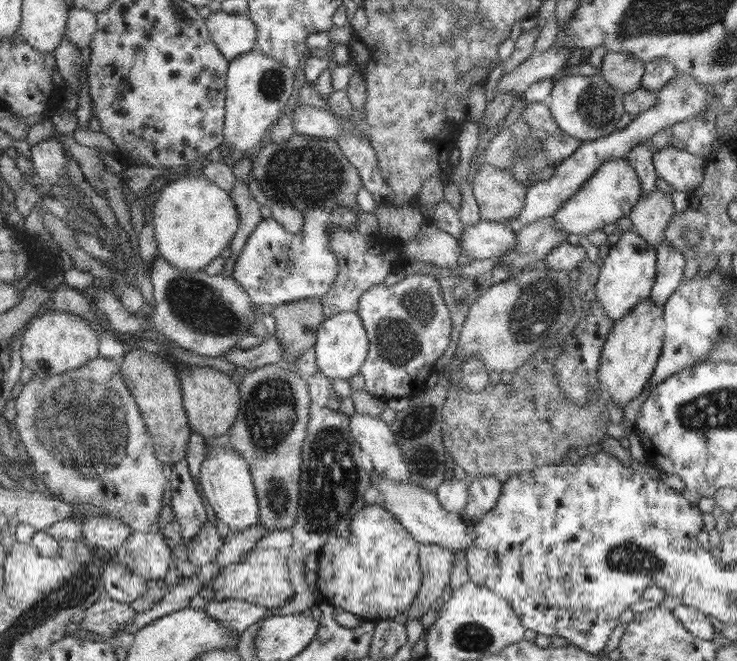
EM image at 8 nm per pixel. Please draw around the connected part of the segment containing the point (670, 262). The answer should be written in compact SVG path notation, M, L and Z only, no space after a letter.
M665 238L660 240L654 252L656 256L654 281L649 298L656 305L663 306L667 297L684 278L682 275L684 256Z

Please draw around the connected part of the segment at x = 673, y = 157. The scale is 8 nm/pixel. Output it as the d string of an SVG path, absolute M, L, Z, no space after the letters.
M667 146L652 153L656 176L665 180L671 191L691 194L702 184L707 157Z

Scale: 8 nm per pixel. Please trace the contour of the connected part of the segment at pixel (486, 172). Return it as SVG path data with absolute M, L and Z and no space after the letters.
M483 161L472 185L485 221L505 223L516 220L525 209L529 187L523 186L506 170Z

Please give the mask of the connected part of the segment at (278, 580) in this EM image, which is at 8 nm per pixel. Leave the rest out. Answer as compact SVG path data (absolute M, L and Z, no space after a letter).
M275 548L253 550L245 555L241 562L223 566L221 572L212 578L211 586L214 591L214 601L240 599L267 609L285 606L294 595L286 555Z

